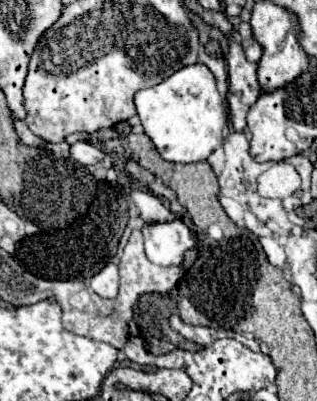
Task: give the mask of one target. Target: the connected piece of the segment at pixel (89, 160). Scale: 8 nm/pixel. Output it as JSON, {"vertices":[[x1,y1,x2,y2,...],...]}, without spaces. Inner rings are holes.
{"vertices":[[77,141,71,145,71,157,77,163,89,167,89,165,99,165,105,159,105,153,87,141]]}

